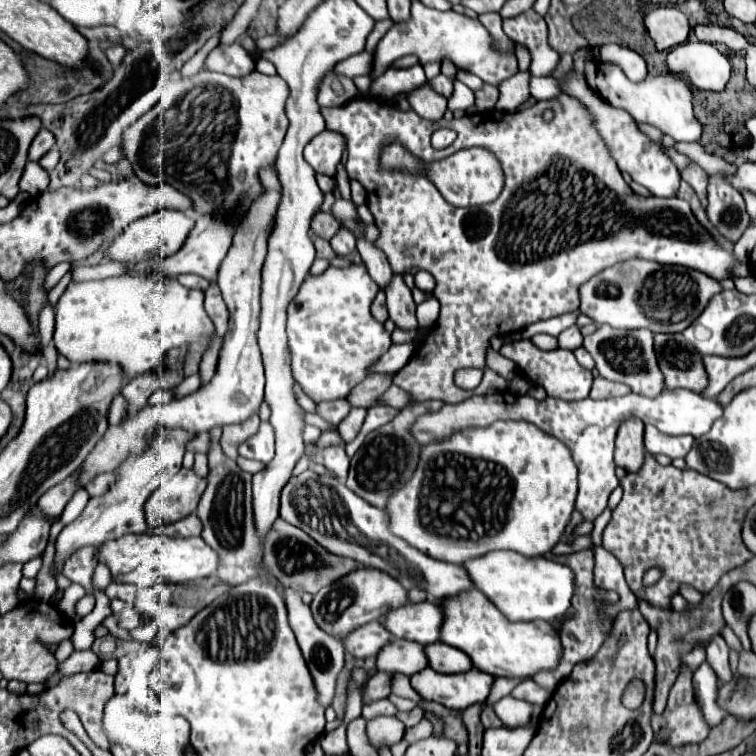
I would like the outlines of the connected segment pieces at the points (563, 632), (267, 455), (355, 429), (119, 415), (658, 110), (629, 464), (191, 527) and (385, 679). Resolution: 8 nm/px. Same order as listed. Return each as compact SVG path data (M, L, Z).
M574 510L574 515L568 523L561 541L559 542L562 547L566 546L566 553L570 555L554 555L554 553L546 553L544 557L548 559L554 559L558 563L564 563L568 565L572 571L574 571L574 599L572 599L572 605L576 607L576 615L574 617L568 617L562 627L560 627L560 639L562 639L562 659L558 663L558 667L554 671L560 671L560 675L564 671L570 671L576 663L582 663L582 661L588 661L594 657L594 653L598 653L598 649L602 647L610 627L612 627L612 621L604 615L598 613L598 601L618 601L618 595L614 591L600 591L594 587L592 583L592 569L594 569L594 559L592 559L592 551L578 551L578 553L571 553L573 550L571 545L568 544L570 537L574 532L574 528L578 524L578 521L582 521L582 515L578 511Z
M262 423L260 431L240 445L240 455L256 459L260 463L270 463L274 459L274 429L270 423Z
M352 408L348 416L337 426L344 444L351 442L359 433L366 413L365 408Z
M116 395L116 401L110 403L110 411L108 411L108 423L116 425L124 419L126 413L126 399L122 399L122 395Z
M588 61L584 75L586 75L588 85L602 99L606 99L614 107L626 109L634 117L636 123L654 125L660 131L664 131L666 135L674 137L676 141L696 141L700 137L702 129L692 113L694 95L692 95L690 85L686 83L686 79L682 79L682 75L670 75L670 71L668 71L668 73L660 73L660 75L646 75L646 79L634 83L626 77L626 73L618 65L604 63L604 61L600 61L600 65L594 61Z
M630 417L618 427L614 463L626 471L638 471L644 463L644 453L644 423Z
M190 515L190 517L182 519L182 521L166 525L162 531L168 537L192 537L192 535L200 535L202 523L200 523L200 519L196 515Z
M384 671L374 673L364 689L364 705L384 699L388 695L390 695L390 673L384 673Z

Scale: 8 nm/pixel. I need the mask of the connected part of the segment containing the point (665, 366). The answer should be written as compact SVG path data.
M682 333L654 335L654 347L668 389L706 389L708 379L702 355L692 347L692 343L684 339Z

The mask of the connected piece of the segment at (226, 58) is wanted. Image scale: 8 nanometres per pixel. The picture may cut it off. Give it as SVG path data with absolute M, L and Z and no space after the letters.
M230 43L230 45L218 45L216 49L212 49L204 65L206 69L240 77L240 75L248 75L256 63L240 43Z

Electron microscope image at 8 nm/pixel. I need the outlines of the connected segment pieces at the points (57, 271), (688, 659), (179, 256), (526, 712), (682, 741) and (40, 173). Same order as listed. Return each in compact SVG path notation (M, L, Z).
M58 263L54 269L48 271L48 277L46 277L46 283L44 283L44 289L50 291L66 273L70 271L70 265L68 263Z
M696 645L688 655L682 657L682 663L686 663L690 669L698 669L698 665L706 659L706 651L702 645Z
M200 215L196 219L194 229L188 235L184 247L178 253L174 253L174 255L170 255L166 259L150 259L150 261L138 263L138 265L134 265L134 269L130 271L130 275L162 273L162 275L176 277L180 273L196 273L196 275L202 275L208 281L214 281L216 273L218 273L218 267L220 267L222 259L226 257L226 251L232 245L234 231L236 231L236 227L230 227L230 223L222 223L222 219L210 219L210 215Z
M504 697L494 705L496 715L502 719L504 725L524 725L532 717L532 703L518 701L514 697Z
M682 671L670 691L668 705L662 715L652 717L654 739L672 747L702 743L712 727L702 719L702 709L694 699L692 671Z
M26 163L24 175L20 179L20 189L22 191L26 191L32 197L38 197L40 193L46 191L48 183L50 183L48 171L44 171L38 163Z

